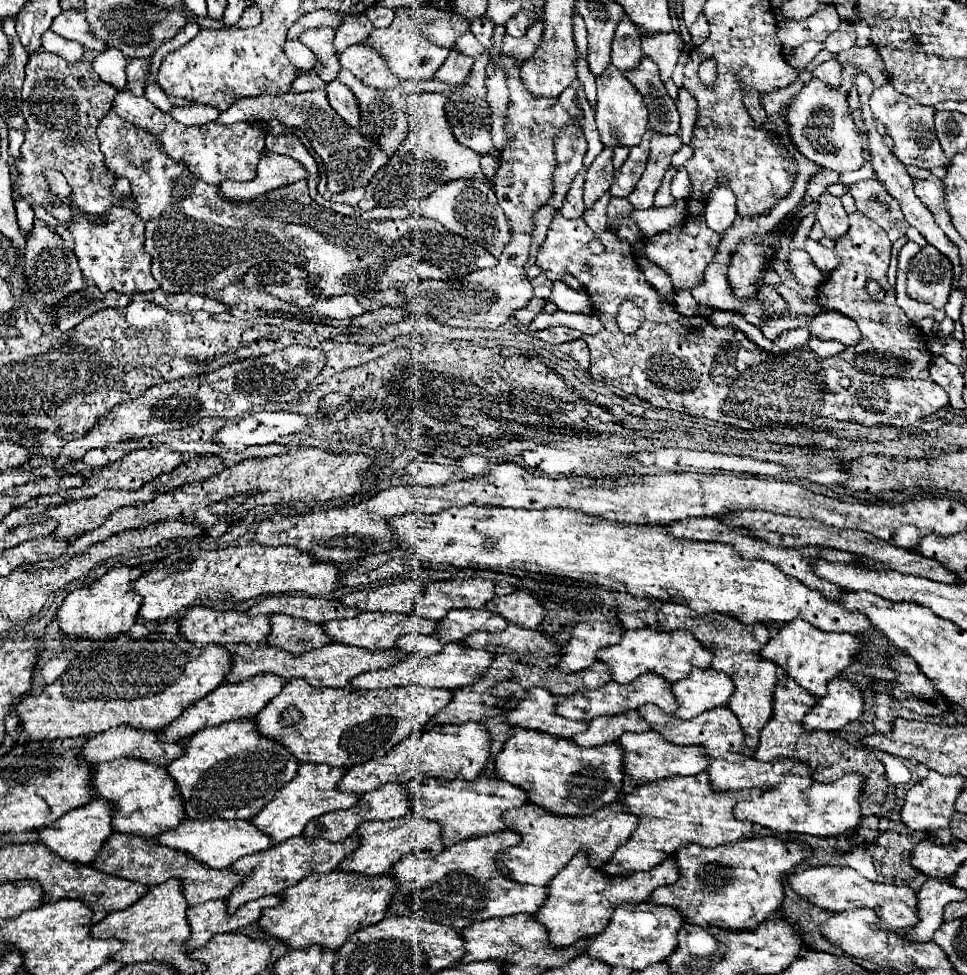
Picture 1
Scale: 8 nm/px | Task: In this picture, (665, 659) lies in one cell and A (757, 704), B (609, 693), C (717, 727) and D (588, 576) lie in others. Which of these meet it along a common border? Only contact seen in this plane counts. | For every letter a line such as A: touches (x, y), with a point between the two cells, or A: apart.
A: touches (693, 636)
B: touches (641, 674)
C: apart
D: apart

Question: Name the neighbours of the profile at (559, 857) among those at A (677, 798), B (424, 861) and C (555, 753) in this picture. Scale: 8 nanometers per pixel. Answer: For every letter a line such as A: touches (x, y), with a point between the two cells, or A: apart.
A: touches (630, 834)
B: touches (510, 876)
C: touches (572, 815)

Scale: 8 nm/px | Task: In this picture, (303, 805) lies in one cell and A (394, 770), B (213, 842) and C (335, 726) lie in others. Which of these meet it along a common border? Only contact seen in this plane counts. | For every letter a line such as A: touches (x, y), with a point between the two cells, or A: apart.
A: touches (345, 791)
B: touches (263, 830)
C: touches (325, 764)

